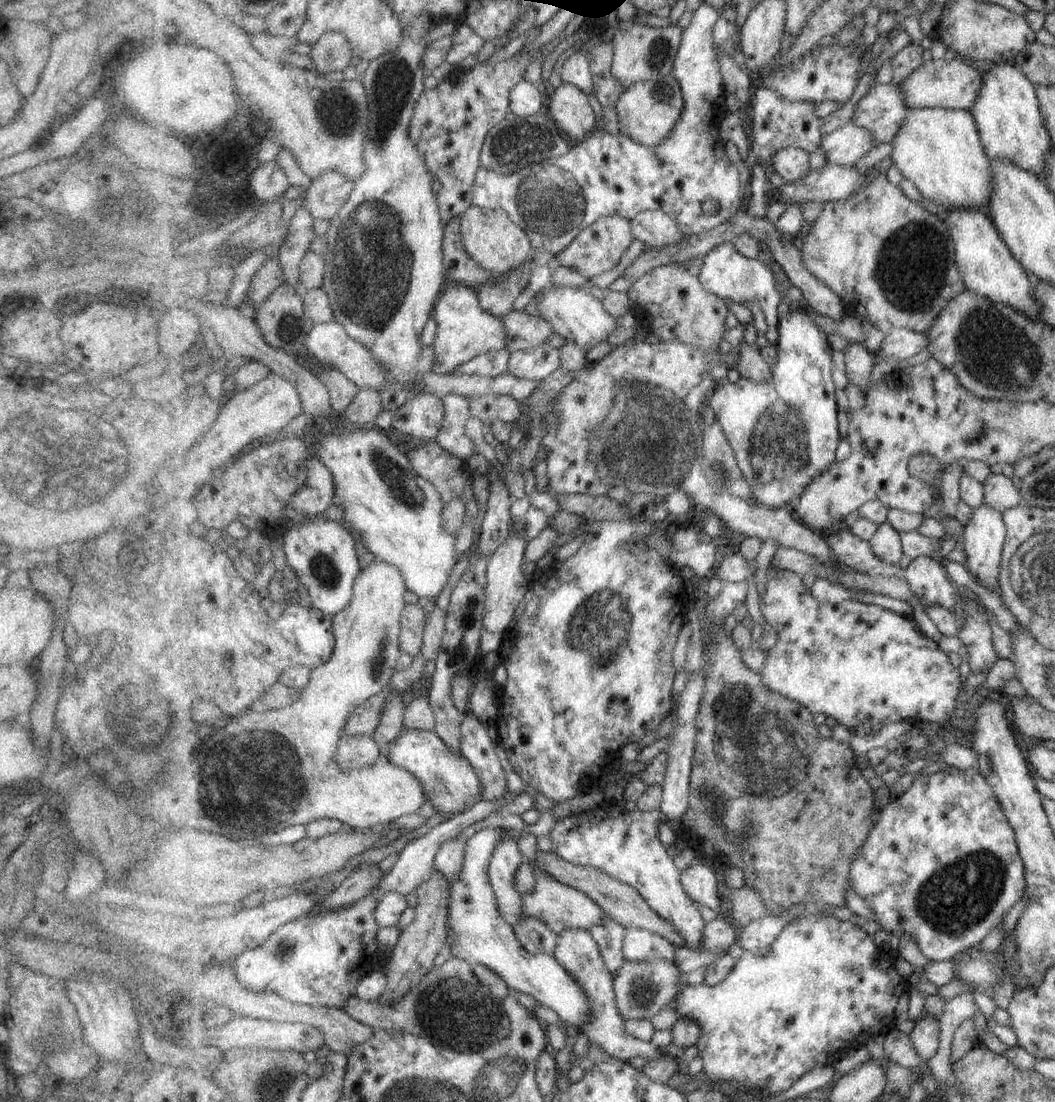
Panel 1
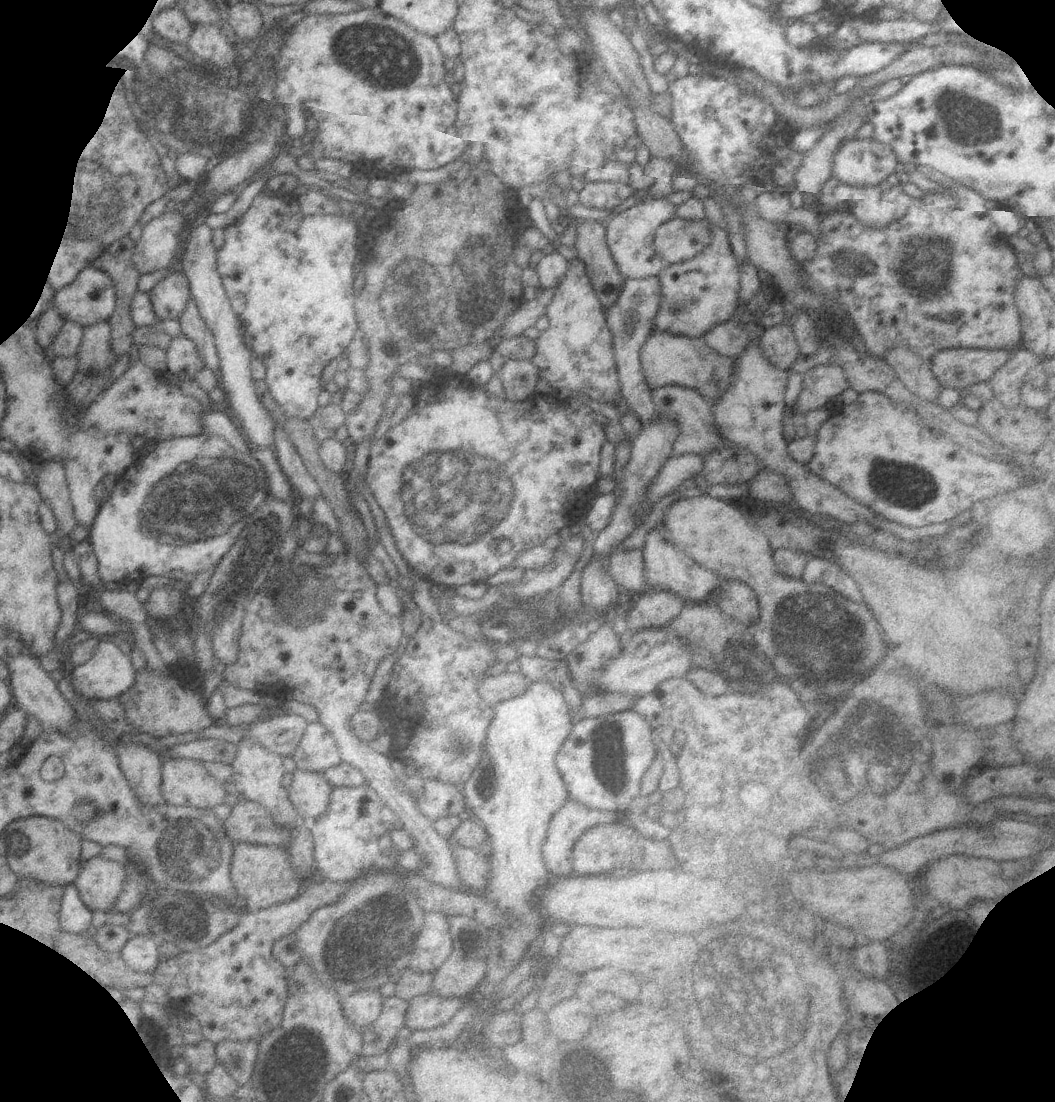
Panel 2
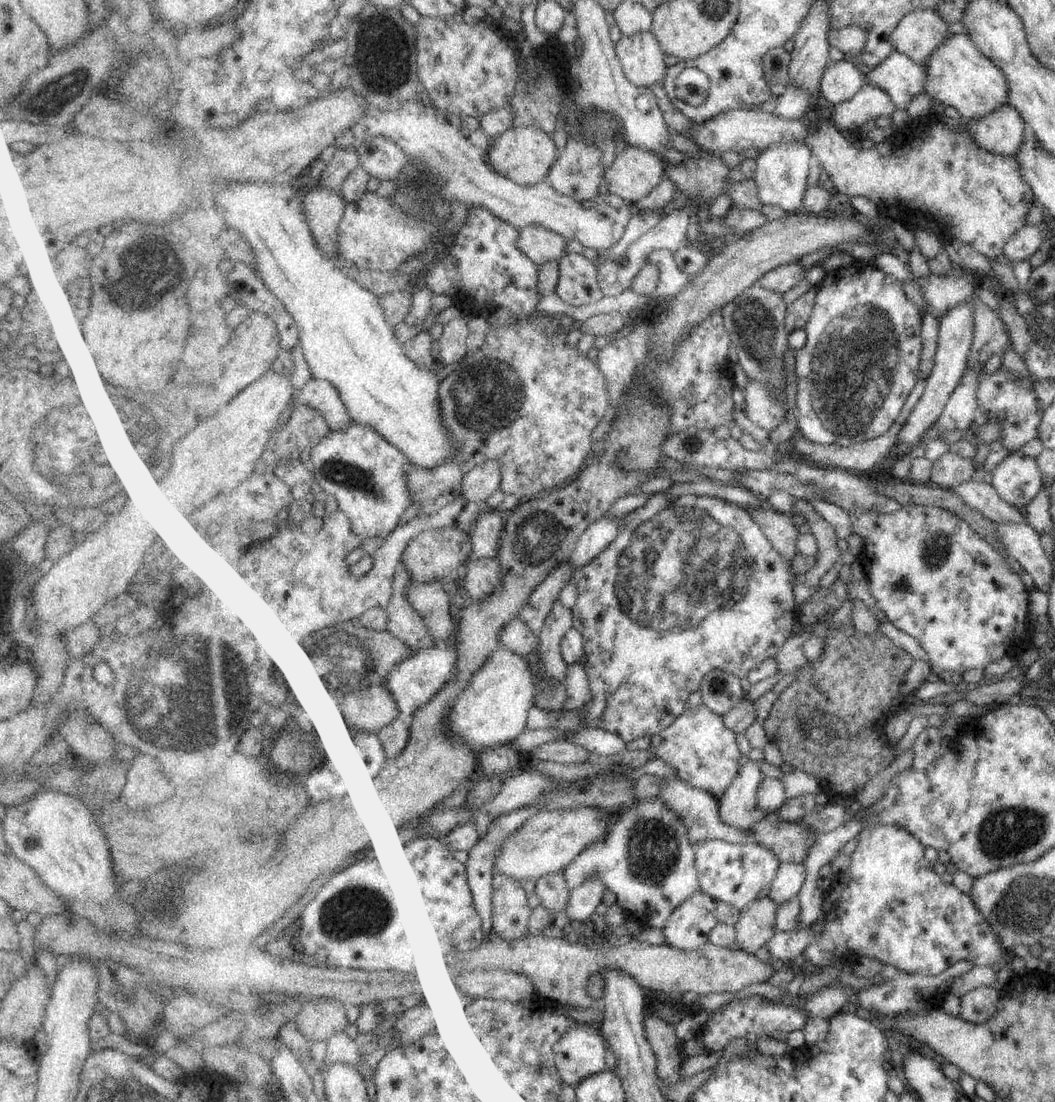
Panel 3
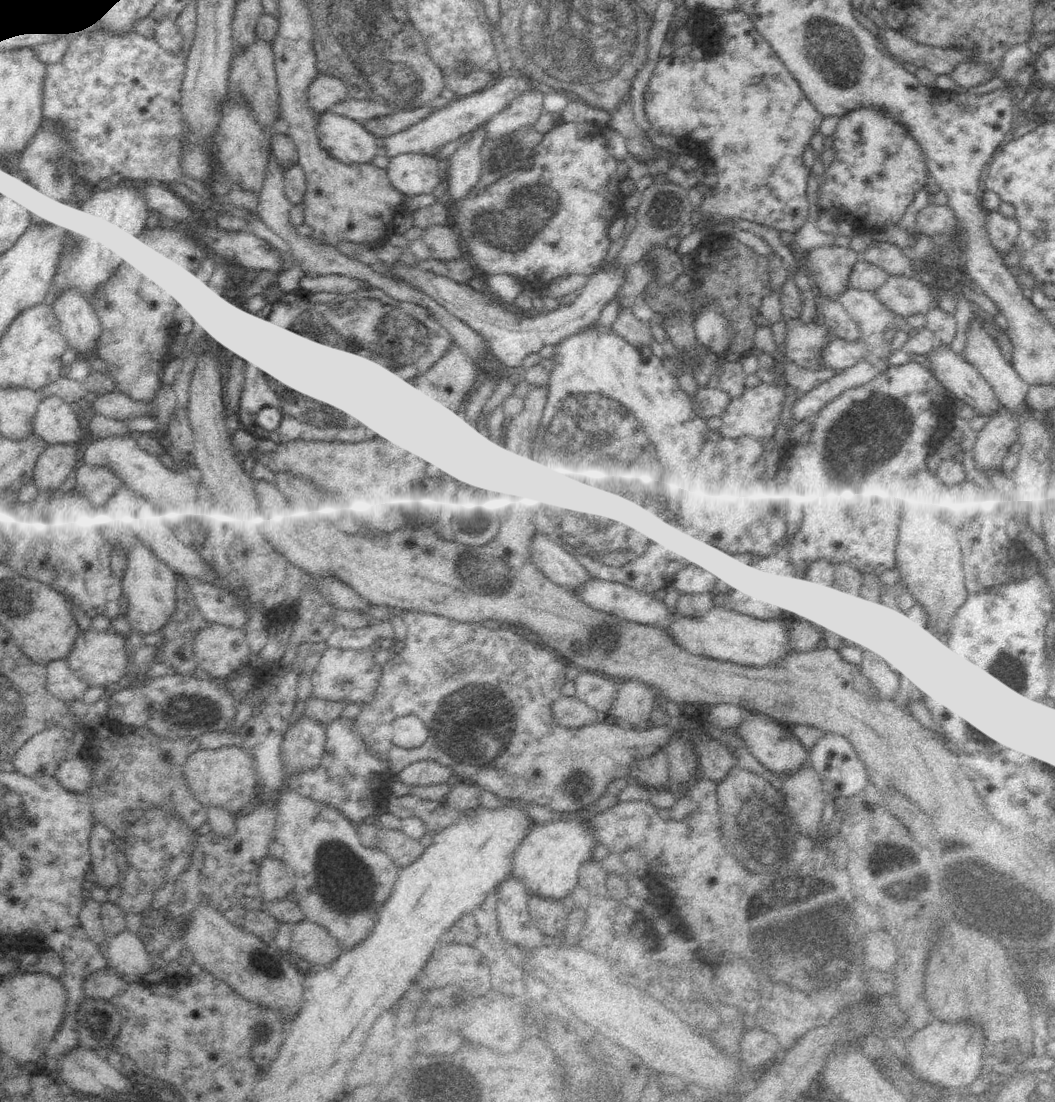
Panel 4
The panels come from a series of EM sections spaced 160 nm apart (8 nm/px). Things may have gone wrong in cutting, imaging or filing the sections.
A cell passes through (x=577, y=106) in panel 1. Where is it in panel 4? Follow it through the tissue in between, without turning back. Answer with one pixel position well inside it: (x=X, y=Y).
(x=99, y=657)

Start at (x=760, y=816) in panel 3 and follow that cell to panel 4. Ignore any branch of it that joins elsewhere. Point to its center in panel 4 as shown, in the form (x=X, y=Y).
(x=839, y=352)

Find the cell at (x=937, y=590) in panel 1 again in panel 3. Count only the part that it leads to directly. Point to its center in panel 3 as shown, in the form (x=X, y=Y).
(x=1019, y=478)

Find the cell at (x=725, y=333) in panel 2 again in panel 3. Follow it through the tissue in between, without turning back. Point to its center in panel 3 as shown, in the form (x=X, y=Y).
(x=585, y=900)

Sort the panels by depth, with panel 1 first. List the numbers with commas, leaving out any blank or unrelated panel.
1, 2, 3, 4

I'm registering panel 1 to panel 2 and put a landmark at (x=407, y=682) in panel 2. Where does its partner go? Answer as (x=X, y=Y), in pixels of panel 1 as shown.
(x=513, y=469)

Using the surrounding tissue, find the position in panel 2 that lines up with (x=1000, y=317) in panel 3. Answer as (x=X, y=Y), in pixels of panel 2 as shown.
(x=51, y=429)

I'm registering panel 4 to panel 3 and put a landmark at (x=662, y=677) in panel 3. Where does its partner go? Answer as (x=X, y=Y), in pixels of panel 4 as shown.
(x=702, y=473)

